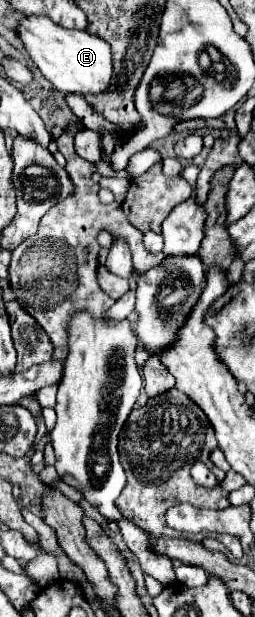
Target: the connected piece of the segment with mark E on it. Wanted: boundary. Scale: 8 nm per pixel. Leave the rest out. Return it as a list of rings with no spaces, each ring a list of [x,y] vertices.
[[[20,16],[16,34],[42,76],[50,80],[56,90],[62,90],[62,94],[100,94],[108,90],[108,80],[112,76],[112,54],[108,44],[98,36],[92,36],[86,30],[62,28],[48,16]]]

